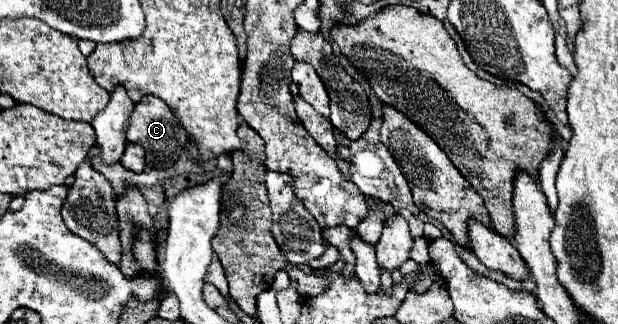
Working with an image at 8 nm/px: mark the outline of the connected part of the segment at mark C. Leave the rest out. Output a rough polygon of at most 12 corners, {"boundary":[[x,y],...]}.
{"boundary":[[145,95],[131,113],[127,143],[153,169],[171,169],[189,137],[171,109]]}

